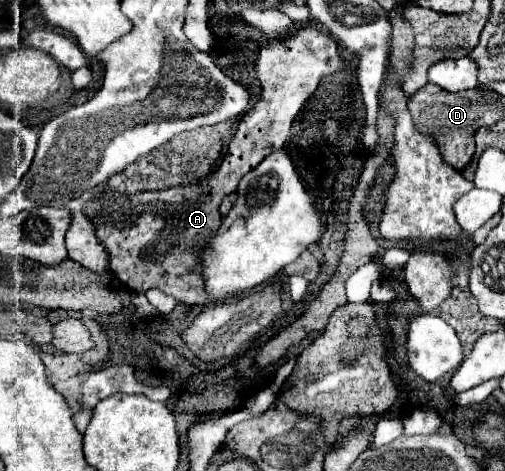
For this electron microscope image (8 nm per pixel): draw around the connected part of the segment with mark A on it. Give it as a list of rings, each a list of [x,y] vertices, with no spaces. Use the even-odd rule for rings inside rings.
[[[314,24],[296,30],[288,38],[264,42],[256,62],[256,76],[262,86],[260,102],[242,116],[228,154],[216,172],[206,176],[204,182],[166,190],[142,190],[134,194],[126,190],[94,192],[94,198],[84,206],[84,214],[92,222],[96,238],[106,248],[110,268],[118,280],[134,292],[160,288],[182,304],[208,304],[212,298],[206,296],[202,262],[190,254],[190,248],[200,248],[218,232],[222,224],[222,214],[218,212],[222,198],[232,194],[242,176],[256,168],[268,154],[282,150],[304,102],[316,92],[324,76],[336,74],[344,64],[336,40],[320,32]]]

